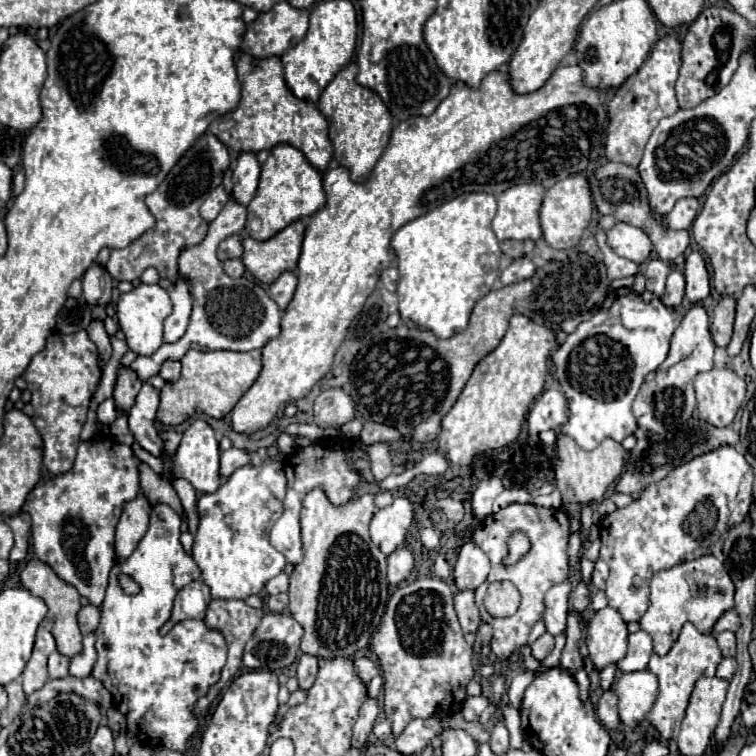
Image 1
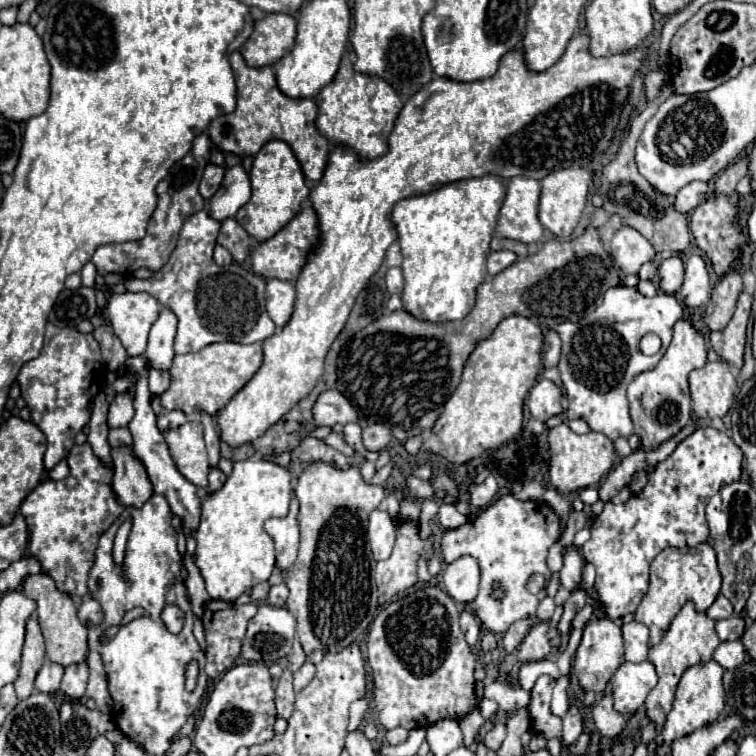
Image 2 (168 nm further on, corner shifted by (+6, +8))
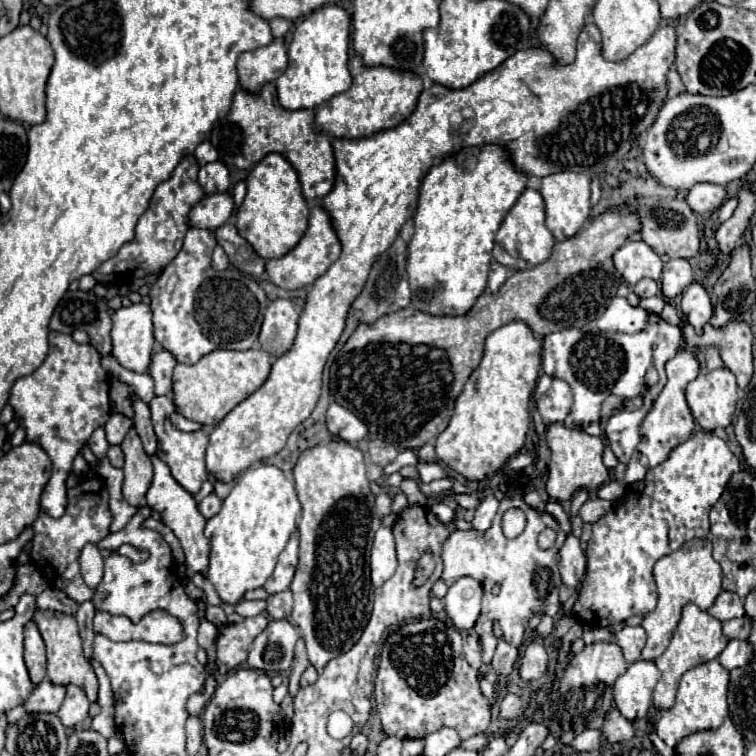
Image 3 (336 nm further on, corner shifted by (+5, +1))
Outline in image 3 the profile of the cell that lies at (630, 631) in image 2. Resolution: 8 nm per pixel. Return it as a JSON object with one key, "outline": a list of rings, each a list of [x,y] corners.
{"outline":[[[624,625],[622,631],[618,631],[618,645],[624,653],[626,663],[634,663],[640,659],[640,651],[646,645],[646,631],[638,627],[628,627]]]}

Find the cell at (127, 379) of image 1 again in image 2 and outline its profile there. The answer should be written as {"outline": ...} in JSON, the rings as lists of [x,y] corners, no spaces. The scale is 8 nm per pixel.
{"outline":[[[121,392],[109,404],[107,422],[109,426],[117,428],[117,426],[127,426],[131,418],[133,418],[133,396],[131,392]]]}

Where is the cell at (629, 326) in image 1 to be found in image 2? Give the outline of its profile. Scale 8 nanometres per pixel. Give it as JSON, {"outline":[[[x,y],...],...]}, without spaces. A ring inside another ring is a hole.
{"outline":[[[613,286],[607,292],[619,294],[605,294],[603,304],[595,312],[587,314],[579,322],[563,322],[555,330],[559,332],[563,342],[559,372],[569,398],[569,406],[565,410],[567,420],[581,418],[589,424],[591,430],[601,432],[611,440],[617,440],[619,436],[627,438],[633,434],[629,404],[625,398],[627,384],[637,374],[651,370],[659,362],[659,358],[663,356],[663,352],[671,342],[673,324],[681,318],[683,310],[681,304],[675,300],[675,296],[665,292],[659,292],[653,298],[647,298],[637,288],[629,286]],[[595,328],[597,330],[601,328],[599,338],[595,336]],[[647,332],[655,332],[663,340],[663,346],[655,356],[645,356],[639,350],[639,340]]]}

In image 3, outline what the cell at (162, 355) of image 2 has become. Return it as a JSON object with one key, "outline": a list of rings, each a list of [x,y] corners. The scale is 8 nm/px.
{"outline":[[[164,349],[152,357],[148,371],[154,379],[154,395],[168,395],[172,391],[174,365],[176,365],[176,359],[170,353],[166,353]]]}

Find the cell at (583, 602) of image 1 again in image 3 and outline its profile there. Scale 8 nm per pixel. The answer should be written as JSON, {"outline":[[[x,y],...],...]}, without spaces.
{"outline":[[[570,533],[568,539],[564,541],[562,549],[560,549],[560,575],[562,575],[562,581],[570,589],[576,589],[578,583],[582,581],[584,573],[586,573],[584,549],[580,547],[580,539]]]}

